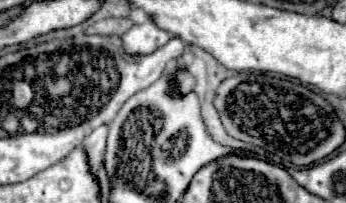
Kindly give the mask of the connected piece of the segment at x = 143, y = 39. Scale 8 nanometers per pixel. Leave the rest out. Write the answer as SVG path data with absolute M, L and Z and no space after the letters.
M145 20L139 26L133 26L121 36L127 54L151 54L155 48L161 48L169 42L169 32L157 28L153 20Z

